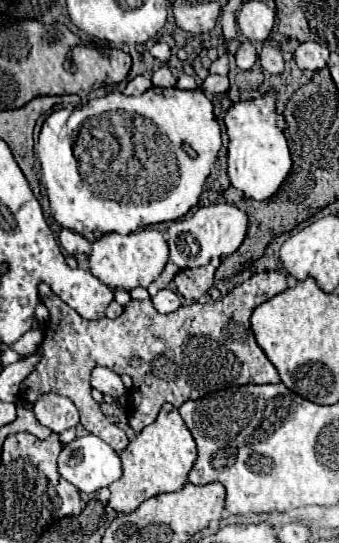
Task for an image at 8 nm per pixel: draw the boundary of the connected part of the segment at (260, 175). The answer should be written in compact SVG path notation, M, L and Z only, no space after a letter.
M269 90L259 98L243 100L231 104L225 114L225 128L229 136L229 158L227 158L227 174L231 184L245 194L245 198L267 200L271 198L281 182L287 178L291 170L291 152L285 138L285 118L277 112L277 94Z

